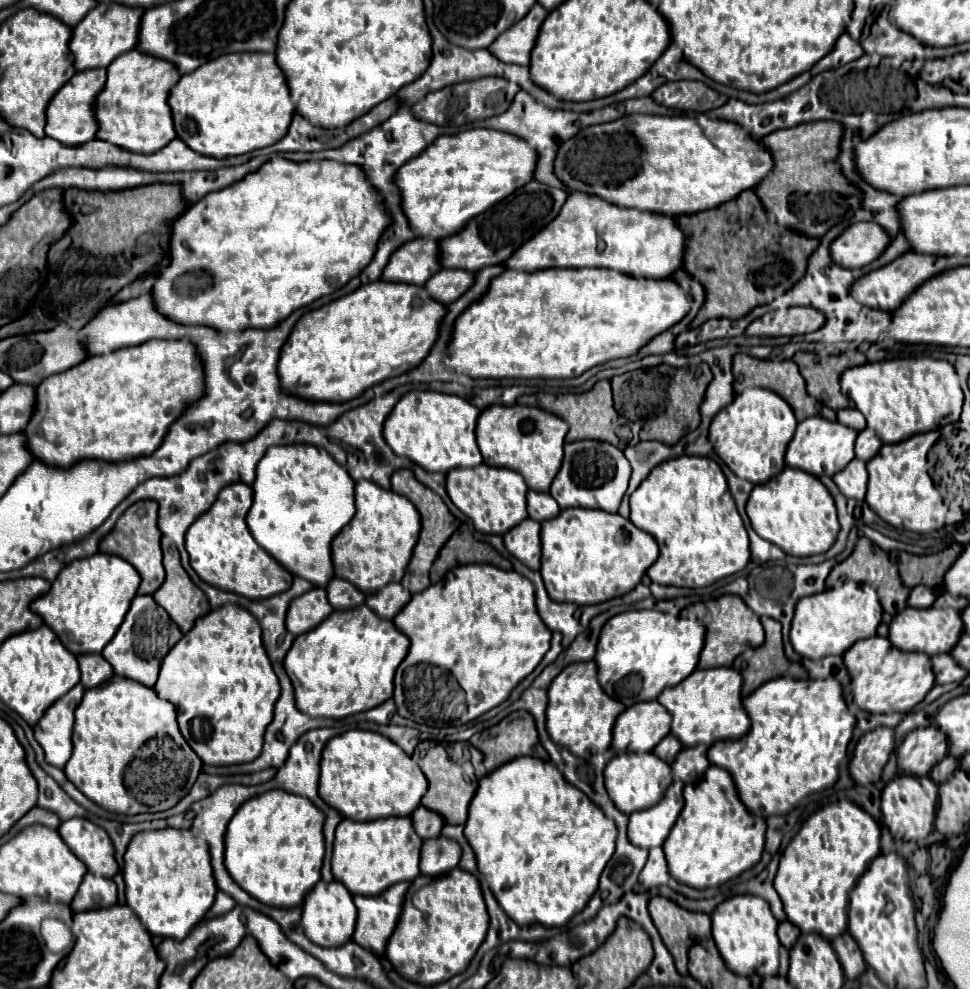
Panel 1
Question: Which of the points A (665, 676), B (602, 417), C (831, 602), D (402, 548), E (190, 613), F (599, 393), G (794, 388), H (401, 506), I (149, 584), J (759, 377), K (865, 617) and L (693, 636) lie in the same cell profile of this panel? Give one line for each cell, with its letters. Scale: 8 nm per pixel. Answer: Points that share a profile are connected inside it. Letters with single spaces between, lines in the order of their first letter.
A L
B F
C K
D H
E
G J
I

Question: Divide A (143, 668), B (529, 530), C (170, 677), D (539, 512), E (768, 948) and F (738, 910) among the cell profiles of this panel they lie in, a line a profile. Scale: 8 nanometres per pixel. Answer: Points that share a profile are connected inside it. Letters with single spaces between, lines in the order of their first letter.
A
B
C
D
E F

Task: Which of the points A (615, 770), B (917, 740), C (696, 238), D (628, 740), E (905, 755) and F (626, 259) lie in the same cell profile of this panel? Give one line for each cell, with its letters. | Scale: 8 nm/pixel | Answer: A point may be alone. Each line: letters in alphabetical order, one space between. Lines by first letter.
A
B E
C
D
F

